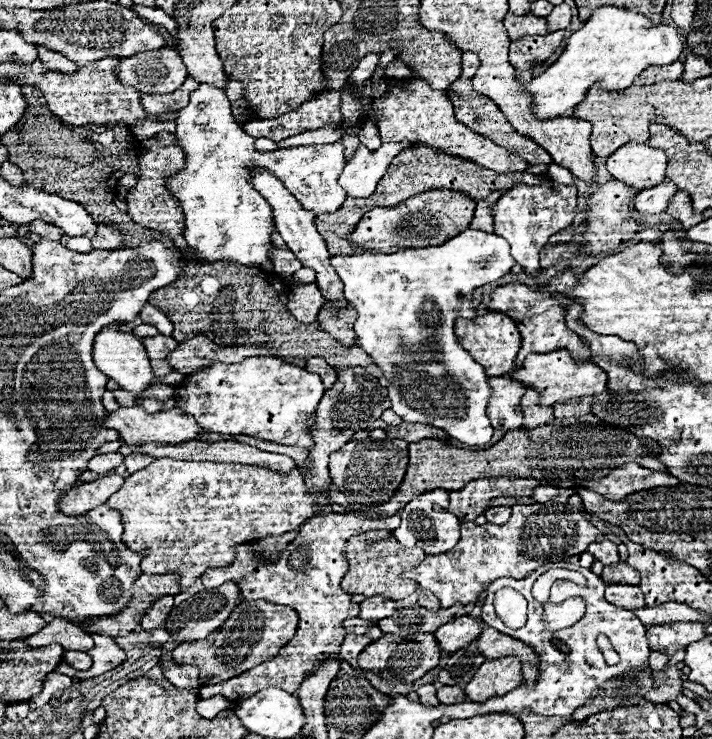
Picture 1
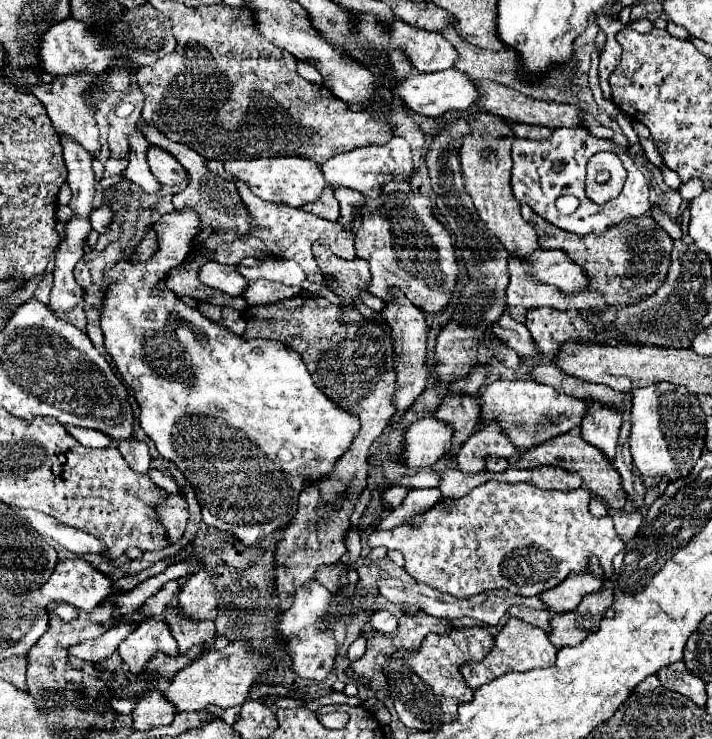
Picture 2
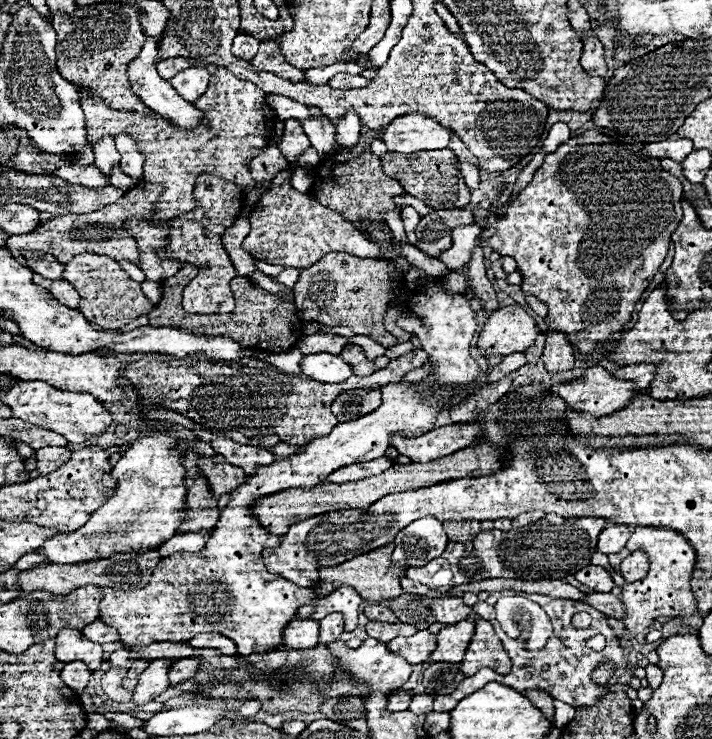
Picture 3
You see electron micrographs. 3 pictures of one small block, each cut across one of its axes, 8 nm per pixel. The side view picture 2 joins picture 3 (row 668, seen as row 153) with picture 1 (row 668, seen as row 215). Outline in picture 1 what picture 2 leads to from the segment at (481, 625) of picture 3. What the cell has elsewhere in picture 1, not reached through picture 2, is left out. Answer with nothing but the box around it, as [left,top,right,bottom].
[464,656,522,702]

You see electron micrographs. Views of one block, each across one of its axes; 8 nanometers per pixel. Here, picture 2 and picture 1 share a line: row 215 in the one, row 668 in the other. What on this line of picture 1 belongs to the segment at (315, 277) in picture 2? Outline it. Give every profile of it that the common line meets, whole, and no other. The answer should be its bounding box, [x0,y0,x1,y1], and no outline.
[200,512,400,704]

